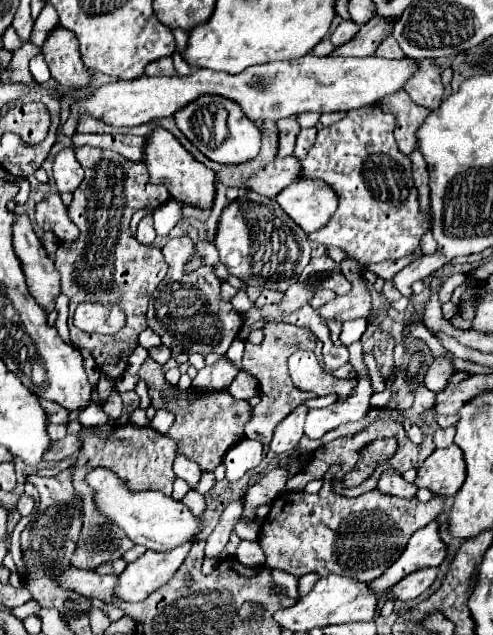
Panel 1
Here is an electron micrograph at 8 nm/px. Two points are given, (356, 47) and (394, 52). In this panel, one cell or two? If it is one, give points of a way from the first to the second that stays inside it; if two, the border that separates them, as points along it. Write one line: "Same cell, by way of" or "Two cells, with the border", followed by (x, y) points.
Two cells, with the border (375, 55), (378, 46), (380, 46), (380, 44), (382, 44), (382, 42), (384, 42), (384, 40), (391, 35)

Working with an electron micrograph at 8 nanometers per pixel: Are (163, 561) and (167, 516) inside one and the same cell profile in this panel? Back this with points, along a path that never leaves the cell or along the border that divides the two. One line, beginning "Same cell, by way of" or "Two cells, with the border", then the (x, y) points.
Two cells, with the border (146, 550), (156, 552), (167, 552), (168, 550), (173, 550), (176, 546), (179, 546), (184, 542), (193, 541)

